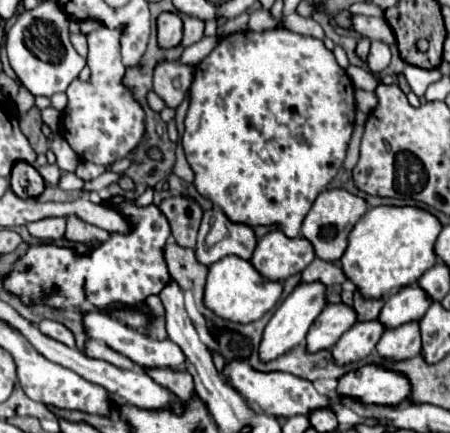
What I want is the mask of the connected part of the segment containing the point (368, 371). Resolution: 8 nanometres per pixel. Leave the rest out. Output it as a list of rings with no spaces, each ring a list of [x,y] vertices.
[[[365,365],[339,379],[337,395],[351,397],[365,405],[397,405],[407,399],[411,385],[405,375],[379,365]]]

